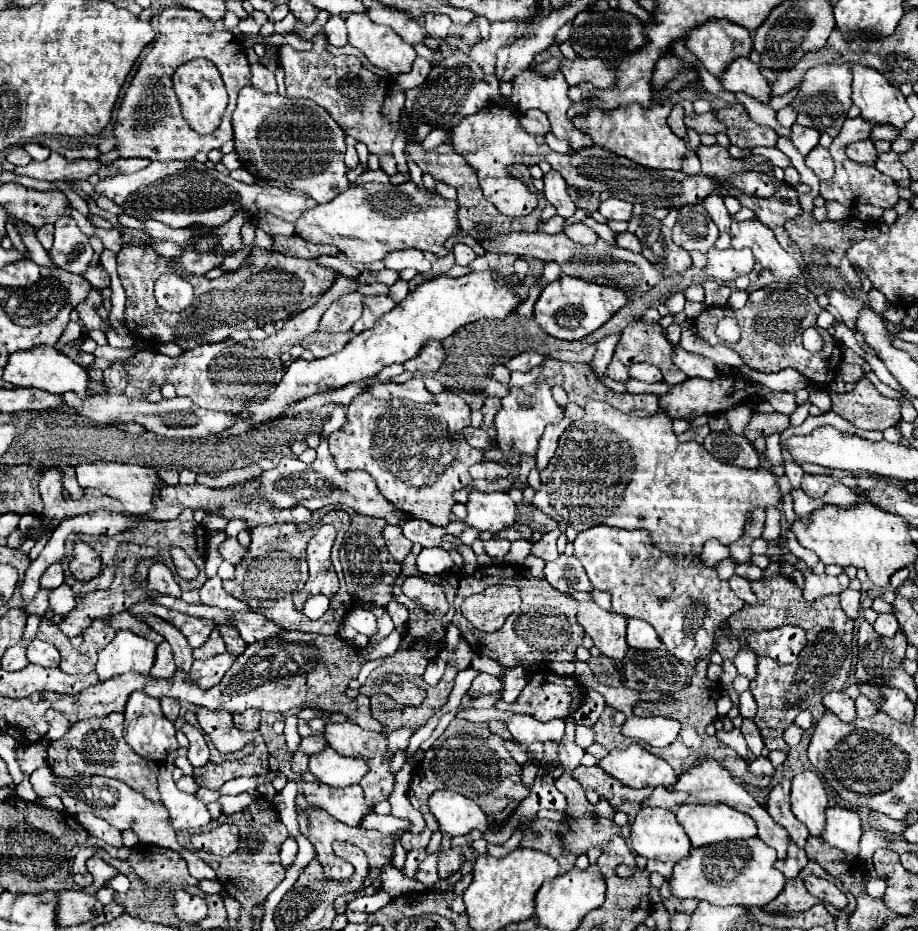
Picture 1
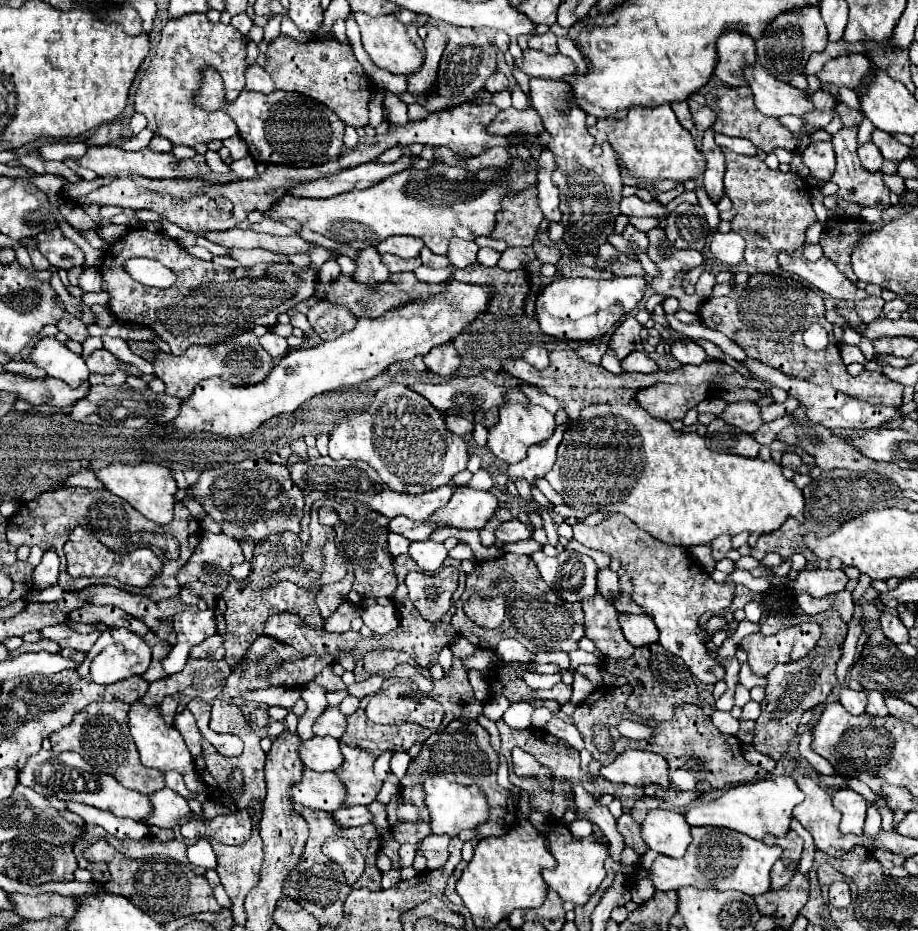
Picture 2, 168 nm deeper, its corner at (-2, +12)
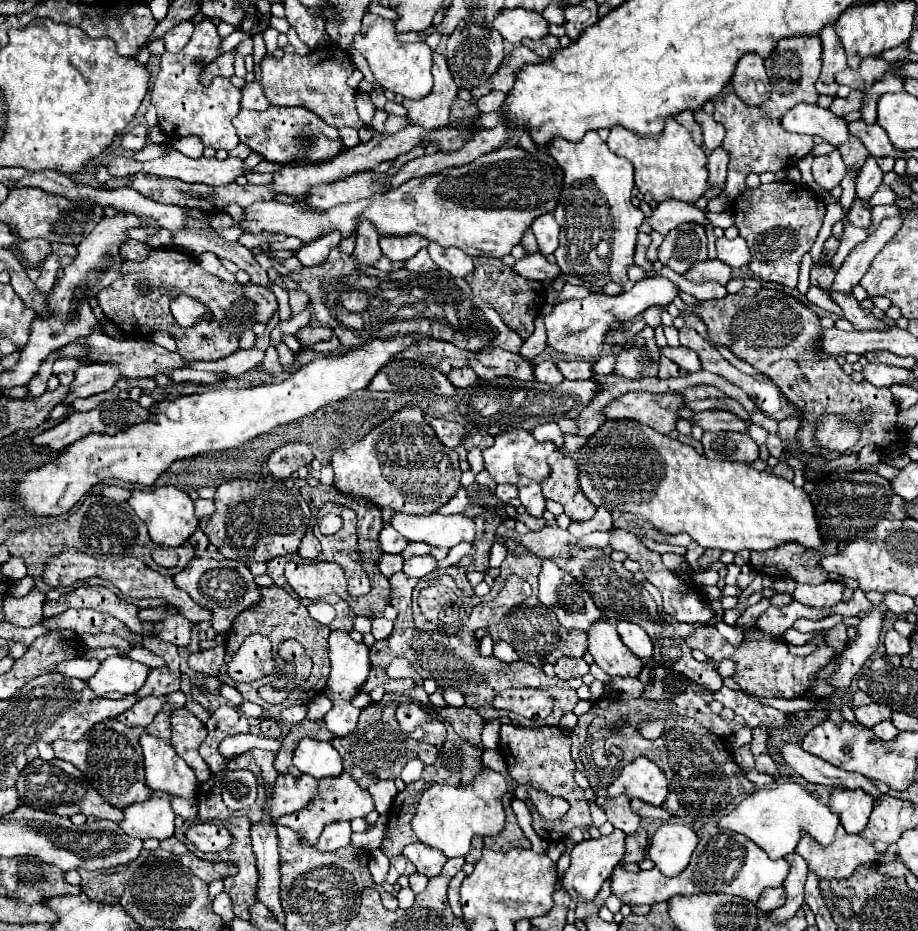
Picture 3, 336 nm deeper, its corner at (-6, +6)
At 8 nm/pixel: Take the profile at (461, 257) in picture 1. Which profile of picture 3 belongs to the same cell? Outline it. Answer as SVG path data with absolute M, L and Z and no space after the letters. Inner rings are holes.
M430 242L428 252L430 252L430 258L438 264L438 268L450 272L452 276L464 278L474 270L472 258L466 252L462 252L460 248L440 248L438 244Z

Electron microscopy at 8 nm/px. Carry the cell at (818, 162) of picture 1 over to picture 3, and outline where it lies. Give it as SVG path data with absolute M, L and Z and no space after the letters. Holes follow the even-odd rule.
M834 150L828 156L816 156L812 164L812 176L818 182L820 188L832 190L834 186L840 184L840 180L846 174L846 164L840 158L840 152Z

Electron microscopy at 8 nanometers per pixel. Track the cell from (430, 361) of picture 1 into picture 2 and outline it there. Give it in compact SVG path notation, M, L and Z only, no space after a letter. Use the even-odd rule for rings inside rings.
M446 342L442 346L436 346L436 350L430 350L424 356L424 362L428 370L432 370L438 376L452 376L460 366L460 356L452 342Z

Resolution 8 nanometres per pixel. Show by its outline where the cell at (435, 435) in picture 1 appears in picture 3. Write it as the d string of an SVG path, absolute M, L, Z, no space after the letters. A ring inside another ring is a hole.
M406 404L378 424L362 440L332 454L334 484L342 492L360 494L376 506L392 506L406 514L432 514L460 488L460 458L434 434L416 404Z

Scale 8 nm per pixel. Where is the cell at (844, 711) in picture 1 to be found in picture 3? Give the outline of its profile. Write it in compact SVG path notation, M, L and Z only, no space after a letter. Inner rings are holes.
M872 702L868 706L854 708L854 716L856 716L858 724L868 726L868 728L872 728L874 724L878 724L882 720L890 720L890 714L892 714L890 708L884 708L882 704L876 704L876 702Z

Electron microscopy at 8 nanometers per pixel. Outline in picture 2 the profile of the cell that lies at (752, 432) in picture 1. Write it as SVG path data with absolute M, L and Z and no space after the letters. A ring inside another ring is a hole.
M734 402L734 404L728 404L726 410L718 418L724 420L726 424L732 424L732 426L748 432L748 434L756 432L762 426L760 406L756 406L752 402Z

